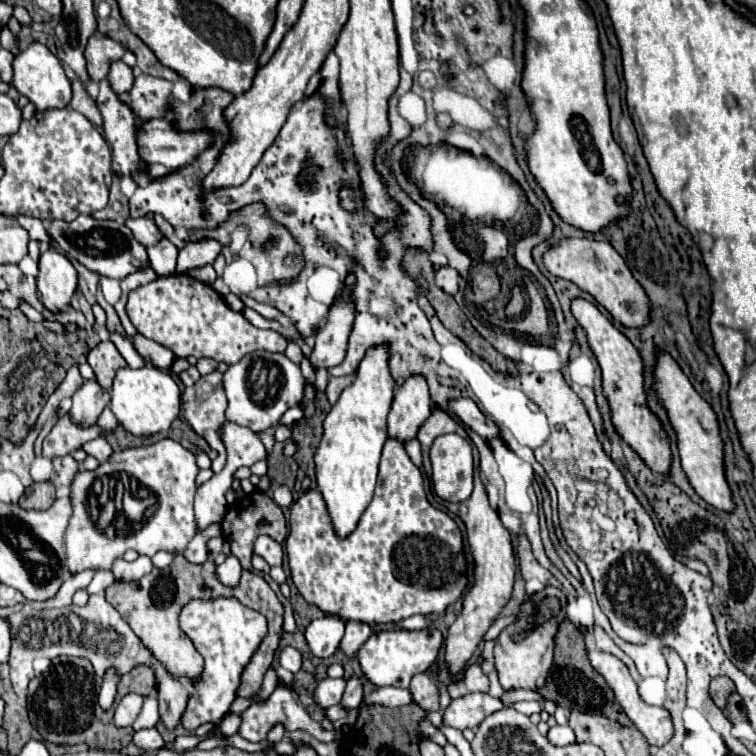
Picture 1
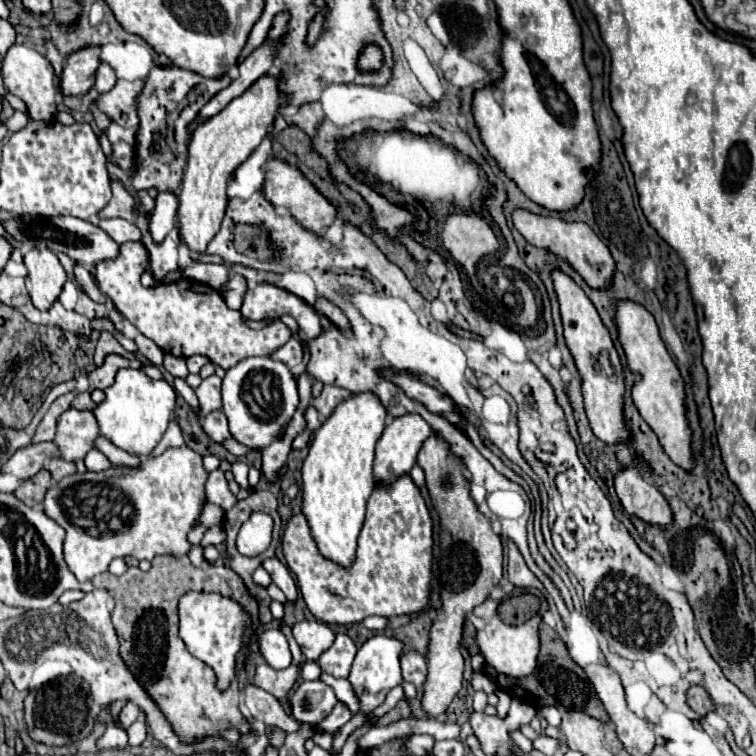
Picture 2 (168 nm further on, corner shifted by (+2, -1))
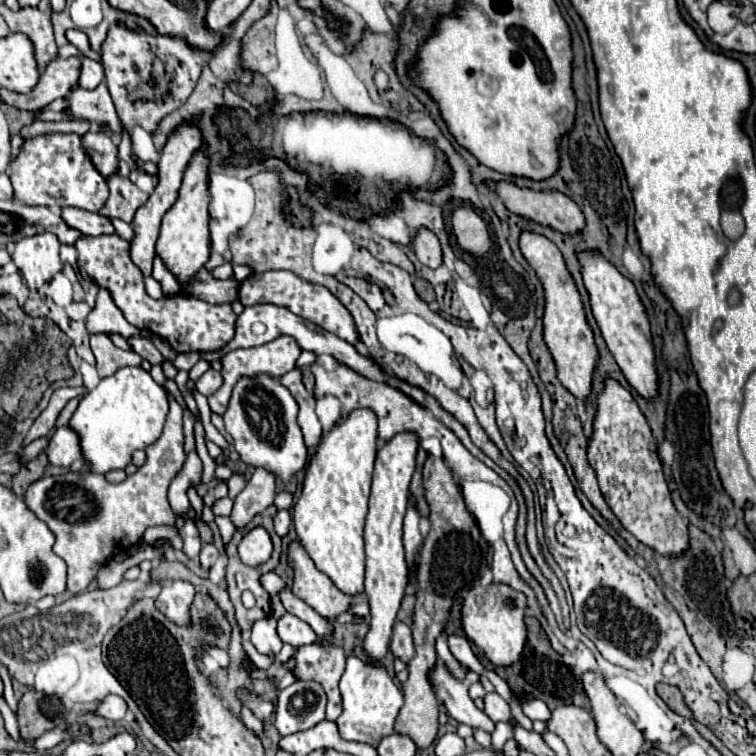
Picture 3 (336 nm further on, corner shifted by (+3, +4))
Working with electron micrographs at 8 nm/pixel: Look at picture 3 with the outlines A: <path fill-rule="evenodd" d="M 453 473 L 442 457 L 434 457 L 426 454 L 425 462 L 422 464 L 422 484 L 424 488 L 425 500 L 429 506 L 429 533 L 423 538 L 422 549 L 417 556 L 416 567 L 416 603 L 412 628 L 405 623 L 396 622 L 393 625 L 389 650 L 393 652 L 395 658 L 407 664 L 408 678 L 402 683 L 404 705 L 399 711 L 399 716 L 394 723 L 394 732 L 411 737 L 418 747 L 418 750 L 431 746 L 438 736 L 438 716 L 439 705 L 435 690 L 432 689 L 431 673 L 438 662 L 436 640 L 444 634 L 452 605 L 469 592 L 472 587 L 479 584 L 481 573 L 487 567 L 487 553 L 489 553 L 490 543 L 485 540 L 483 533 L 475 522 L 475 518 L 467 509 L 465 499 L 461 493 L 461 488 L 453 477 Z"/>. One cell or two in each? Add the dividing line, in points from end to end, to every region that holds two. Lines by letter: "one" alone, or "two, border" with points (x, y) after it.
A: two, border (412, 628), (415, 654), (408, 661), (408, 664)

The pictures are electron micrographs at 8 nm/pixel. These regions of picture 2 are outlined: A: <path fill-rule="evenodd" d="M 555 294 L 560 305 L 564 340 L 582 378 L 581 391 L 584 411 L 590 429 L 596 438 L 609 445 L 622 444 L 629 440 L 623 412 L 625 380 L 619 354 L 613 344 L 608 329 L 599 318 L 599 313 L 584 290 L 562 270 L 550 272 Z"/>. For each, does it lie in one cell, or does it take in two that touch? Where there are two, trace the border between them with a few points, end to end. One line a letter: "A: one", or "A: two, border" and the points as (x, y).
A: one

